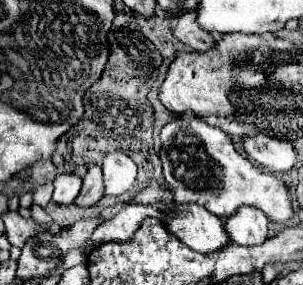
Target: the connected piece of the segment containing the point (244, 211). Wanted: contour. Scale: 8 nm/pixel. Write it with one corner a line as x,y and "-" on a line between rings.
239,207
233,215
223,219
229,239
237,245
259,245
267,239
269,217
257,207

